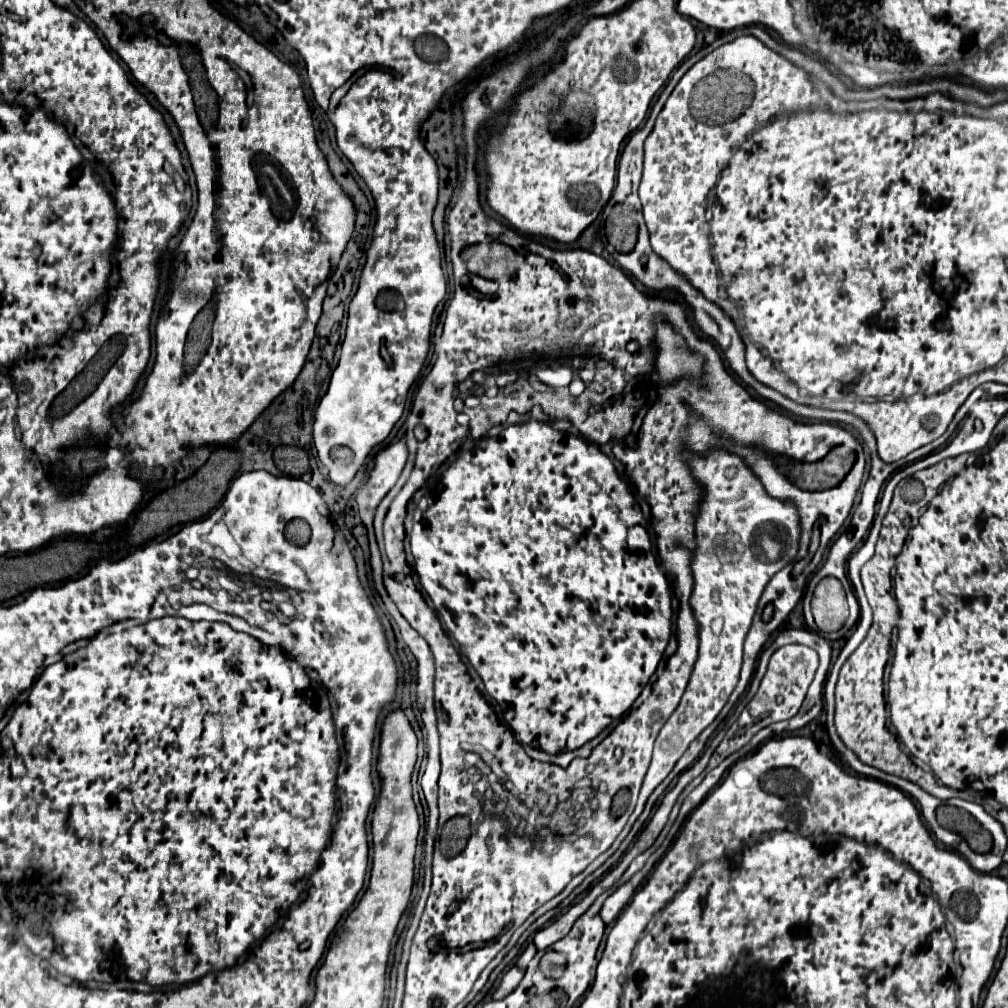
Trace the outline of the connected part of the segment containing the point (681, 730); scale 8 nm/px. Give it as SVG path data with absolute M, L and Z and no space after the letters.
M712 451L708 457L690 459L696 479L704 485L704 501L696 523L698 549L692 559L694 593L690 605L700 623L700 651L686 693L662 727L650 769L644 777L636 813L640 813L650 793L668 777L688 745L716 719L738 683L744 637L752 625L758 599L768 581L796 559L800 521L796 507L772 499L762 483L742 465L738 455Z

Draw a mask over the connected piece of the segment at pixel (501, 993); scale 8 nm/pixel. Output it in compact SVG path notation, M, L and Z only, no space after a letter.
M512 967L504 977L502 977L502 981L500 981L500 985L498 985L498 989L494 991L494 999L502 999L502 997L506 997L506 995L510 995L514 989L516 989L516 985L522 981L522 977L524 977L524 969L520 969L520 967Z

